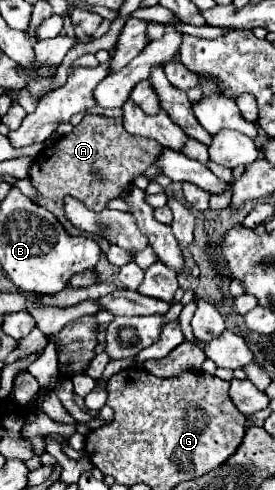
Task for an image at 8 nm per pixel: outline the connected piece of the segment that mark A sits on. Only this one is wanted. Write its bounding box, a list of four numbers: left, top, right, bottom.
[29,114,163,238]

